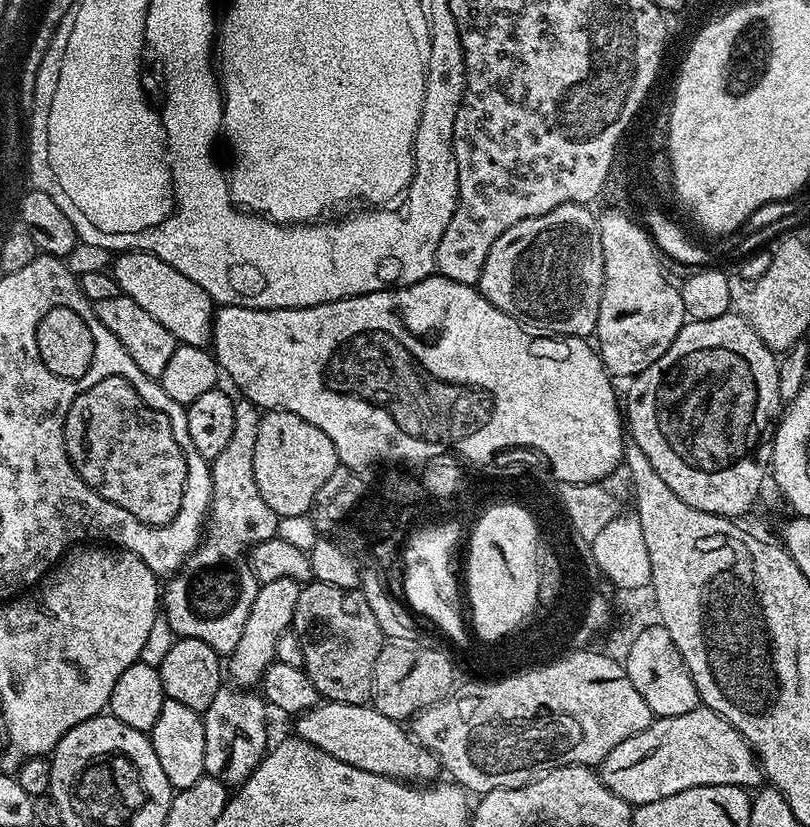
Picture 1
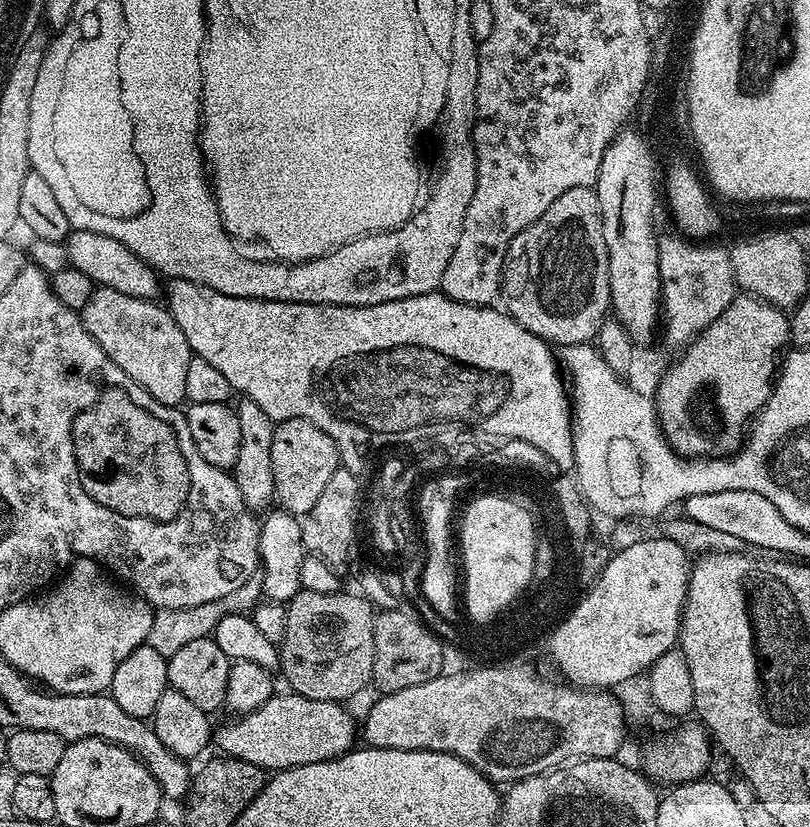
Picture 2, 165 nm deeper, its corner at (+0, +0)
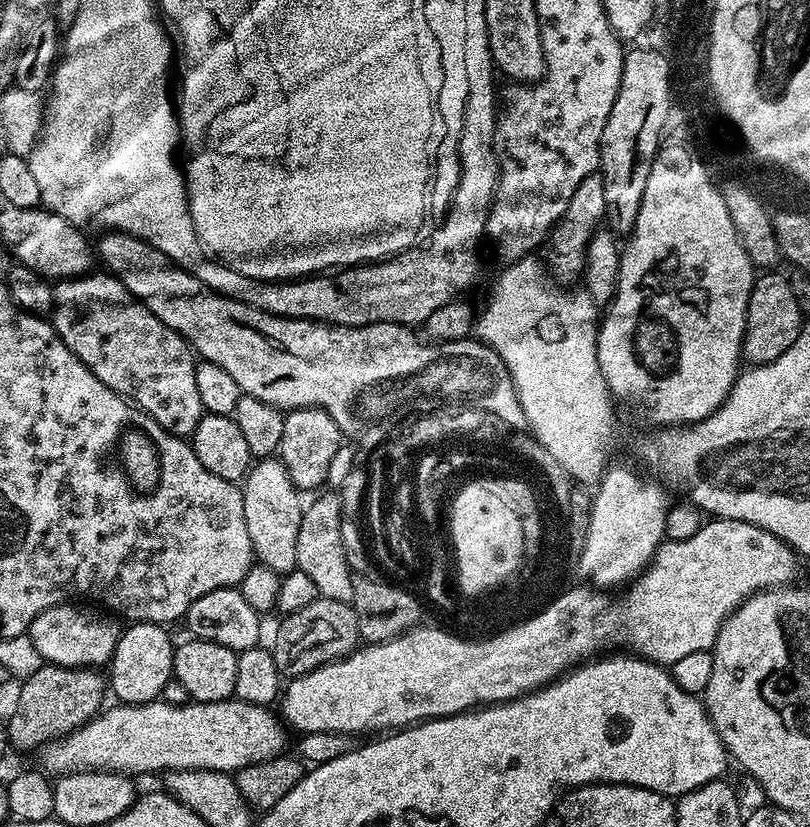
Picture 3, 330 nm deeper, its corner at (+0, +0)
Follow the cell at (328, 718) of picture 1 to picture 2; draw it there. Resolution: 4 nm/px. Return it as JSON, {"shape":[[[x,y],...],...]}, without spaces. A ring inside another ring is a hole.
{"shape":[[[274,694],[252,712],[232,718],[221,728],[219,725],[214,732],[214,744],[220,747],[219,751],[265,770],[331,761],[335,756],[353,751],[358,740],[358,720],[344,709],[347,707],[343,703],[287,695]]]}

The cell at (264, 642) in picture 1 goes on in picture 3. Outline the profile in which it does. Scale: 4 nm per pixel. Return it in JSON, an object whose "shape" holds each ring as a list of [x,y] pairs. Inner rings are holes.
{"shape":[[[260,458],[248,470],[242,481],[242,506],[246,510],[246,530],[250,534],[250,542],[255,559],[259,563],[270,566],[270,570],[281,574],[293,572],[297,568],[298,558],[298,526],[302,522],[305,505],[300,504],[301,493],[290,482],[290,474],[286,474],[286,466],[278,458]]]}

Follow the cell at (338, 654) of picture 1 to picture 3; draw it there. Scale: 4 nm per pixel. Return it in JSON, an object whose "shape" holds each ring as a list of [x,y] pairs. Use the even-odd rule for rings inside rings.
{"shape":[[[320,596],[310,602],[310,606],[287,613],[283,619],[276,632],[276,641],[270,644],[270,651],[284,678],[295,678],[343,656],[350,656],[361,643],[360,618],[349,602]]]}

